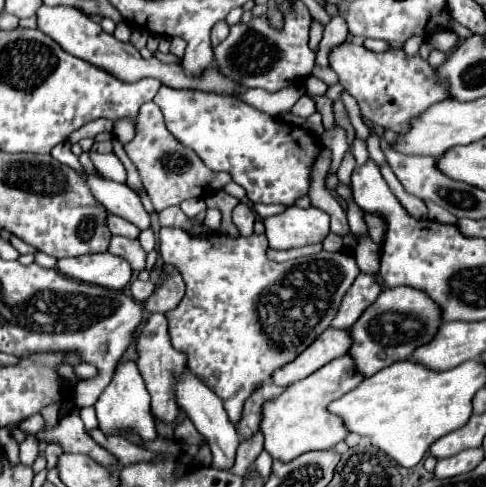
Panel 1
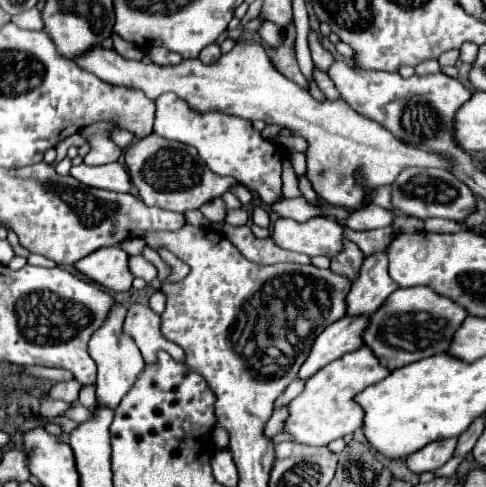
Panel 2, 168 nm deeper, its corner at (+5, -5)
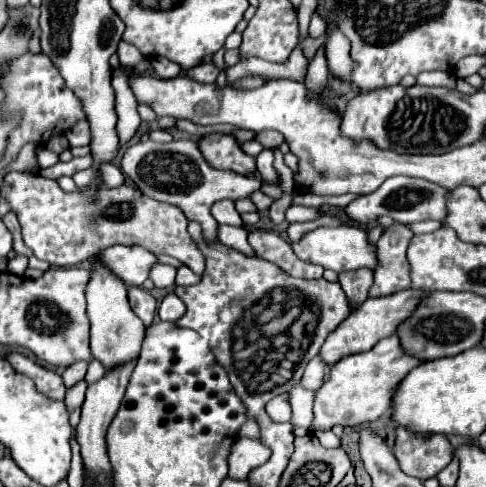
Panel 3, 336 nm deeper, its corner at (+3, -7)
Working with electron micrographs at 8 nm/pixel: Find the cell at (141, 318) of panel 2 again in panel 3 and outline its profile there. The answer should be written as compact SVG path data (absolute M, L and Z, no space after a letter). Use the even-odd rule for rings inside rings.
M128 288L128 300L130 300L130 308L134 310L134 314L144 322L144 326L148 328L156 316L156 300L154 296L144 290L144 288Z

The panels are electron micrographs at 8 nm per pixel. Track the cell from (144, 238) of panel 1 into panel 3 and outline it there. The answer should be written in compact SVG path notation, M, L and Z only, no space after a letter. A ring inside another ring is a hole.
M180 266L178 272L176 272L176 286L188 286L188 284L196 284L200 280L200 276L196 276L190 268L186 266Z

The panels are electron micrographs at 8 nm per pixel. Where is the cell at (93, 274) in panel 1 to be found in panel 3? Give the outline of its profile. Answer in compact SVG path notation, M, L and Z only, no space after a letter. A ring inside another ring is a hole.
M110 246L98 254L100 264L126 286L142 286L148 278L148 268L156 264L156 256L140 246Z

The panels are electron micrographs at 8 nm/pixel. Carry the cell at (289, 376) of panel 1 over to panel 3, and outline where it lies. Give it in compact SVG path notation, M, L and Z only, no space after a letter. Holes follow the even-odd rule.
M408 288L408 290L396 292L392 296L368 298L342 324L338 324L336 330L332 330L328 334L328 338L326 338L326 342L324 342L324 346L320 350L320 358L326 364L334 364L344 356L370 350L378 340L392 336L392 332L396 330L396 324L400 324L400 320L406 320L406 316L410 316L412 308L416 308L416 304L420 302L422 296L424 296L424 292L412 292L412 288Z

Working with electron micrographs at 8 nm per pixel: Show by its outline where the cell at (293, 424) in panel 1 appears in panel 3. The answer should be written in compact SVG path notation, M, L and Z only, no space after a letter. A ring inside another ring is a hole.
M396 336L380 340L368 352L338 360L328 372L326 384L314 396L314 420L310 424L310 432L326 432L336 424L346 428L378 420L390 410L394 386L418 364L420 360L412 360L412 356L404 356L404 352L400 352L400 340L396 340Z

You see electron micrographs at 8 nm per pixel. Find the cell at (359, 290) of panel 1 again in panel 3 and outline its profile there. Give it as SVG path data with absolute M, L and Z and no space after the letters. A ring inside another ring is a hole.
M404 224L390 226L376 244L378 268L374 268L374 284L368 292L368 298L390 296L410 286L406 248L412 238L412 232Z

